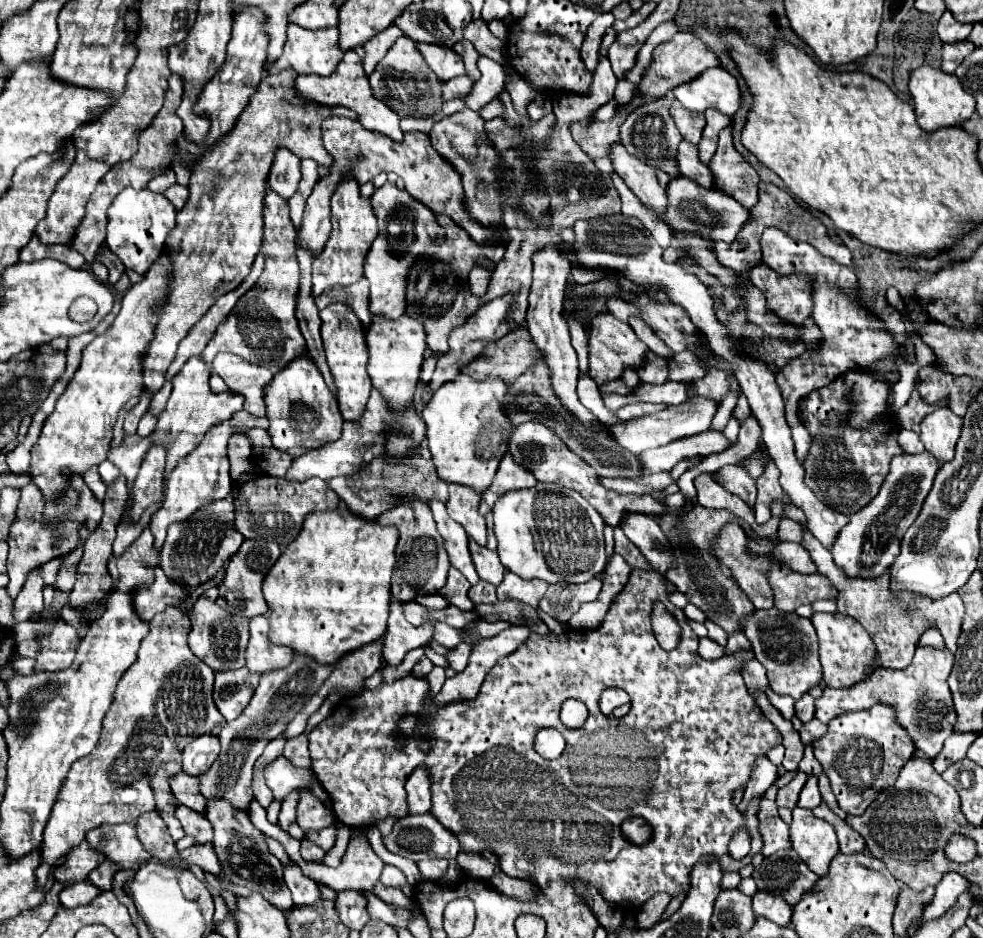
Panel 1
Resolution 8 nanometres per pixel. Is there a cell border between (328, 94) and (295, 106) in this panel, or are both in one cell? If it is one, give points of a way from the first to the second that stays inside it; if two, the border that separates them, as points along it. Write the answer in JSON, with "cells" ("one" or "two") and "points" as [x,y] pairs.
{"cells":"two","points":[[297,75],[295,87],[303,99],[322,103],[324,106],[329,107],[343,106],[349,108],[358,114],[359,121]]}

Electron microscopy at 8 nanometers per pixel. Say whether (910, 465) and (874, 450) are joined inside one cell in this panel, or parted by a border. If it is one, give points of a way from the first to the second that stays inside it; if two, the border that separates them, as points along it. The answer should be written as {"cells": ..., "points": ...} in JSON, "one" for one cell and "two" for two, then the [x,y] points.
{"cells":"two","points":[[849,515],[858,513],[878,495],[886,476],[889,474],[891,461],[895,458],[895,455],[903,453]]}

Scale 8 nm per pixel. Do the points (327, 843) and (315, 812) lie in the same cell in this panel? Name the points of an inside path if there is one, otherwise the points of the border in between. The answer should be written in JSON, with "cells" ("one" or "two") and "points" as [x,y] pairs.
{"cells":"two","points":[[306,833],[317,832],[326,829],[328,826],[331,826],[333,824],[333,821],[335,819]]}

